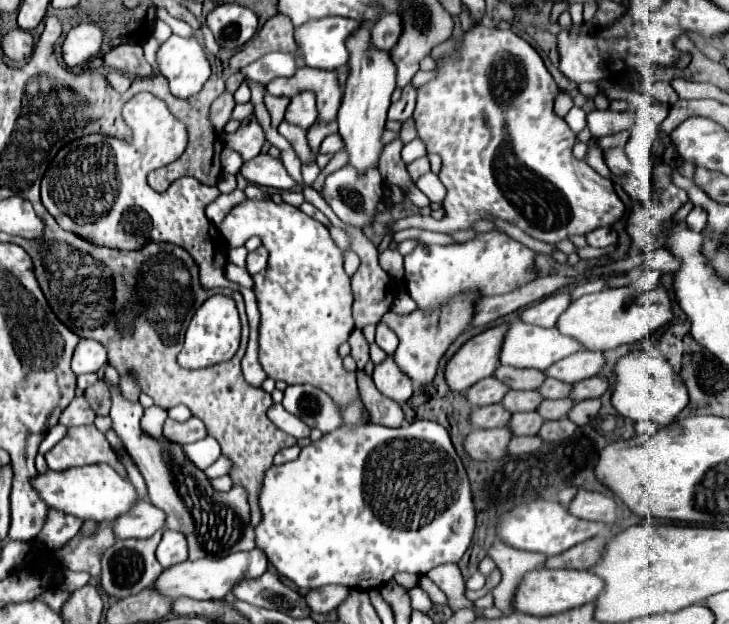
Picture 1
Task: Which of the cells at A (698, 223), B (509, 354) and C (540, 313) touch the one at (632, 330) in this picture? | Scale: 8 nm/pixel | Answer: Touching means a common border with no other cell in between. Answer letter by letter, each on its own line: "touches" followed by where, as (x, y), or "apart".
A: apart
B: touches (569, 336)
C: touches (562, 313)

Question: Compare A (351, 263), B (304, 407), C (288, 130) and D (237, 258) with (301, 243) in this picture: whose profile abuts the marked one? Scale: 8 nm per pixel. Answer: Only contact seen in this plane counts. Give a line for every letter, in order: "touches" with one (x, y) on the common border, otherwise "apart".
A: touches (343, 266)
B: touches (319, 389)
C: apart
D: touches (236, 247)

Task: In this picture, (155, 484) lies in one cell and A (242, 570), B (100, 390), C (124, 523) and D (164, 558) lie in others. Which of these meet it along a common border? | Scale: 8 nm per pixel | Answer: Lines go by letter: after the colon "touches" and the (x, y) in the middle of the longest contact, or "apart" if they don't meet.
A: touches (221, 557)
B: touches (111, 400)
C: touches (159, 509)
D: touches (183, 535)

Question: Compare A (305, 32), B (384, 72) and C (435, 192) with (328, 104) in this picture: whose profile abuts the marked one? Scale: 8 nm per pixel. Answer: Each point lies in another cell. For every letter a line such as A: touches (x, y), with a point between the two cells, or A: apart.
A: touches (321, 69)
B: touches (340, 103)
C: apart

